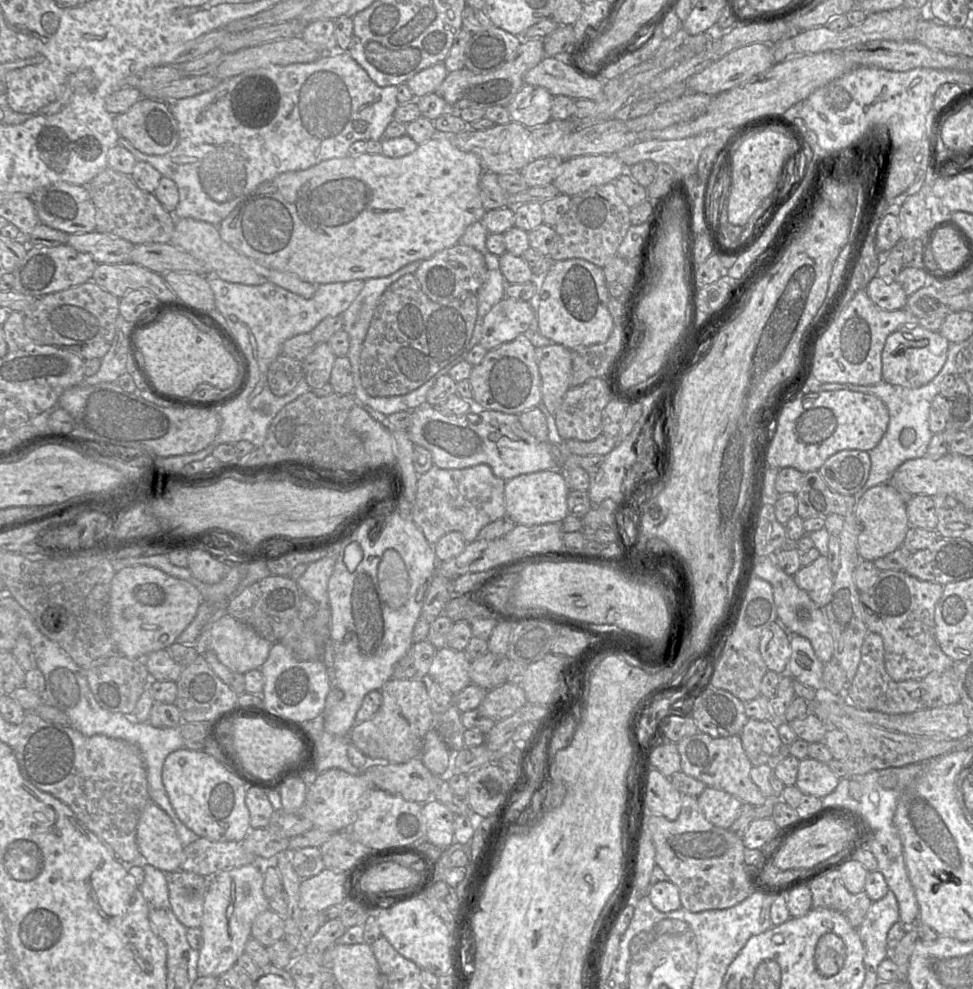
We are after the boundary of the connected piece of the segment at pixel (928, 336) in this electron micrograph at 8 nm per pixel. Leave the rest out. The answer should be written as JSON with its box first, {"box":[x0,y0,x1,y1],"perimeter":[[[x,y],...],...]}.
{"box":[882,325,950,388],"perimeter":[[[920,325],[901,327],[891,333],[882,351],[883,381],[905,388],[919,388],[928,384],[943,368],[950,342],[939,332]]]}

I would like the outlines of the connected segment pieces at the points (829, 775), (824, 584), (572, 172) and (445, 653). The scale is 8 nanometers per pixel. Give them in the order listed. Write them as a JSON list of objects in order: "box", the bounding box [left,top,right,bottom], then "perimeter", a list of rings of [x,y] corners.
[{"box":[795,757,839,798],"perimeter":[[[809,757],[800,760],[795,785],[801,792],[823,798],[835,790],[839,781],[827,763]]]},{"box":[793,555,834,608],"perimeter":[[[820,555],[810,565],[801,567],[793,578],[796,585],[807,592],[818,607],[824,608],[831,599],[834,576],[828,558]]]},{"box":[552,154,627,197],"perimeter":[[[616,154],[584,155],[564,160],[552,184],[570,197],[614,182],[627,171]]]},{"box":[428,647,471,695],"perimeter":[[[442,647],[435,653],[428,680],[439,683],[452,695],[456,695],[471,683],[470,664],[471,660],[465,651]]]}]

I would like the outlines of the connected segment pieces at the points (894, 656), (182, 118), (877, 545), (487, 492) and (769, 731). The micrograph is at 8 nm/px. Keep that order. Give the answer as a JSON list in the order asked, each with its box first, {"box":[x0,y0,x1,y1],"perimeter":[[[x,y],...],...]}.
[{"box":[860,570,955,681],"perimeter":[[[884,570],[879,572],[876,582],[869,590],[860,592],[863,620],[868,631],[882,637],[885,668],[894,681],[922,680],[932,672],[942,672],[953,668],[955,662],[941,650],[935,637],[935,608],[943,590],[944,586],[941,584],[921,581],[904,570]]]},{"box":[118,49,399,226],"perimeter":[[[337,49],[334,53],[325,53],[317,61],[293,63],[289,65],[272,65],[245,71],[236,76],[222,80],[213,89],[201,94],[171,101],[170,110],[178,124],[179,142],[171,152],[165,155],[147,155],[140,152],[130,141],[119,137],[118,144],[130,151],[137,161],[145,161],[153,166],[162,177],[173,180],[179,191],[179,202],[173,213],[175,219],[192,218],[218,226],[239,204],[240,201],[258,185],[276,176],[292,171],[303,171],[322,161],[341,158],[348,155],[350,146],[357,141],[382,141],[384,131],[393,120],[399,103],[397,86],[378,86],[367,72],[350,56],[348,50]]]},{"box":[854,483,909,562],"perimeter":[[[890,483],[868,489],[854,508],[859,525],[857,550],[862,560],[874,562],[899,548],[909,529],[906,502],[902,494]]]},{"box":[412,464,506,545],"perimeter":[[[487,464],[462,469],[442,469],[433,465],[426,473],[419,476],[416,499],[412,506],[412,520],[431,545],[435,545],[443,535],[452,531],[460,532],[467,543],[474,542],[478,538],[479,532],[487,524],[506,515],[505,483],[505,480],[493,474]]]},{"box":[740,718,781,766],"perimeter":[[[748,718],[740,738],[753,766],[767,764],[770,757],[781,747],[777,723],[772,720]]]}]

